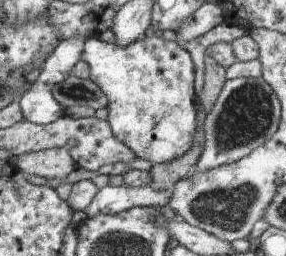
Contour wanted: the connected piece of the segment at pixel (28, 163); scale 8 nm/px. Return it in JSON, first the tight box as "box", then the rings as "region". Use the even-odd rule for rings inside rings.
{"box":[16,147,77,179],"region":[[[57,147],[18,156],[16,168],[19,172],[36,174],[47,179],[65,179],[77,166],[67,148]]]}

